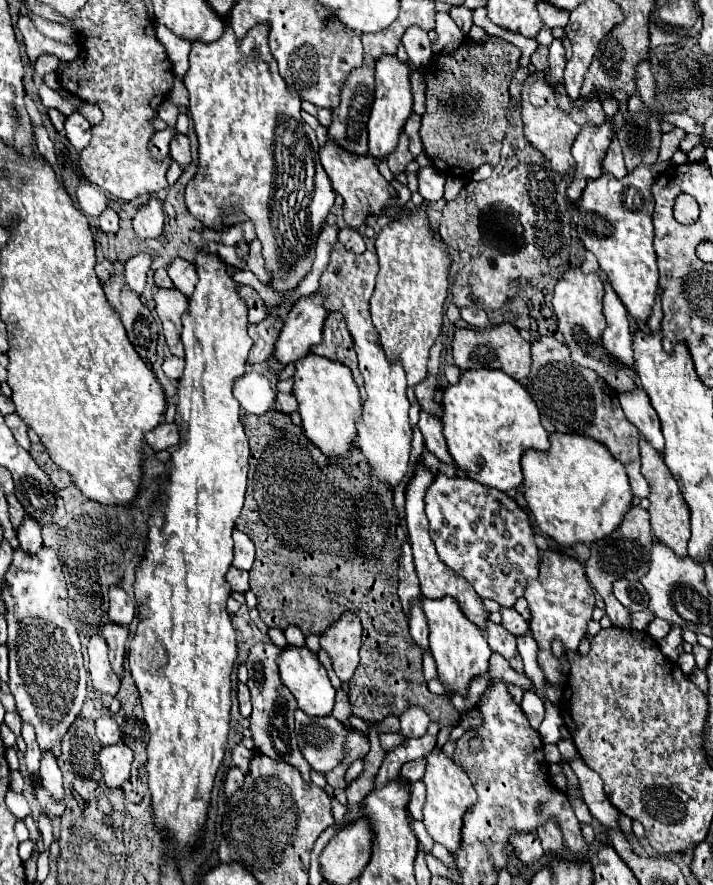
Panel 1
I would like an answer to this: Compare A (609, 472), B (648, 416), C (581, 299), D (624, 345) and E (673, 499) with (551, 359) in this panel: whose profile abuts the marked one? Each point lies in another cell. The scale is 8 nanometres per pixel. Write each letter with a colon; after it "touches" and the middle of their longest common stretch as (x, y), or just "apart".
A: touches (607, 451)
B: touches (627, 418)
C: touches (605, 381)
D: apart
E: touches (640, 468)

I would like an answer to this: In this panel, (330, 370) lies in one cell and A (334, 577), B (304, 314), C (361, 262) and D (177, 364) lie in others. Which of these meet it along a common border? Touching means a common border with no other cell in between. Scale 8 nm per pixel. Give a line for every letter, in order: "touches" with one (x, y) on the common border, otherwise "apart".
A: touches (321, 451)
B: touches (302, 357)
C: touches (358, 423)
D: apart

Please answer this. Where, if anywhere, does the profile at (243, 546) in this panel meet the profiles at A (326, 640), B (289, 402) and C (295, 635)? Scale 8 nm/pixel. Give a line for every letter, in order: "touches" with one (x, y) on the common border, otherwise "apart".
A: apart
B: apart
C: apart

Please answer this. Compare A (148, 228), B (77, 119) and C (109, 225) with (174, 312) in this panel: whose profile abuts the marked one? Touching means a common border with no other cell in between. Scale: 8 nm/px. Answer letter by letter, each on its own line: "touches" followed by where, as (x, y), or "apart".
A: apart
B: apart
C: apart

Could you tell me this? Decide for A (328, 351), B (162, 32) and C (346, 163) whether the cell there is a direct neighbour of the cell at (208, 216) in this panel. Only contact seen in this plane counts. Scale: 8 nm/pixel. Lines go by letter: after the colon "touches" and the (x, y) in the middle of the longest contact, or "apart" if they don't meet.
A: apart
B: touches (188, 60)
C: touches (325, 170)

